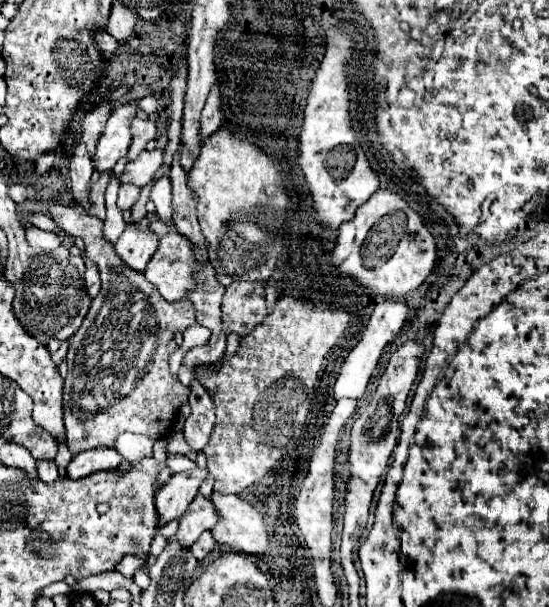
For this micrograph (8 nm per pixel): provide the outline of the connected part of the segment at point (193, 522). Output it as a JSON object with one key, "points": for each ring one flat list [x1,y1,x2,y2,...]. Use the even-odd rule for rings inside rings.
{"points":[[197,496,187,512,183,514,183,518,179,518,179,530,173,538,169,538,169,542,177,540,181,546,191,546,203,530,209,530,209,526,213,526,213,522,217,522,217,512,213,510,213,506,209,506,209,500,203,496]]}

